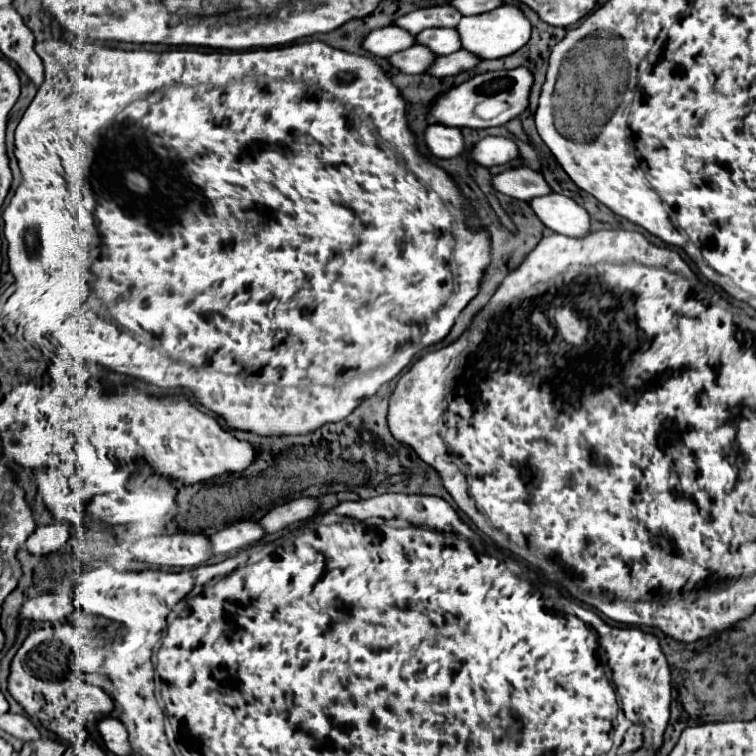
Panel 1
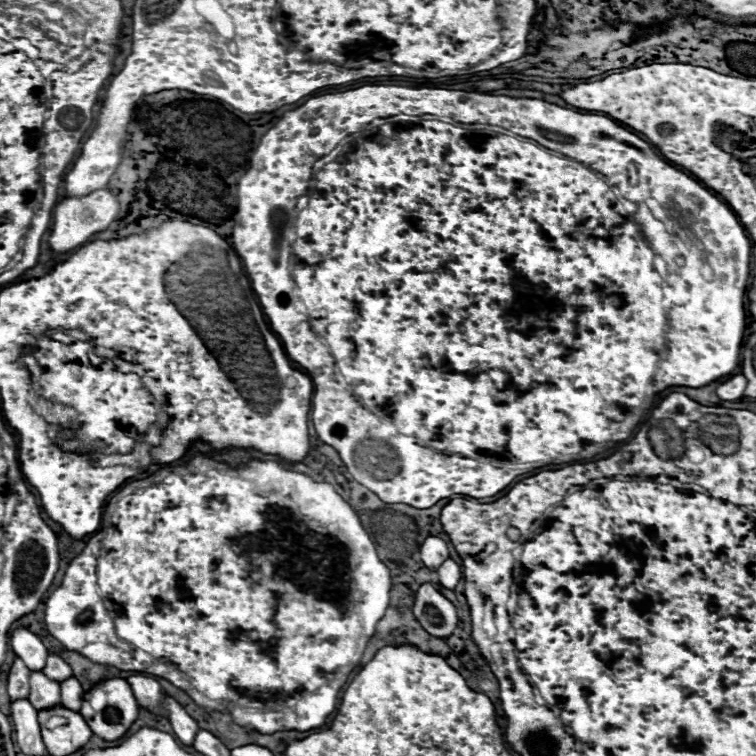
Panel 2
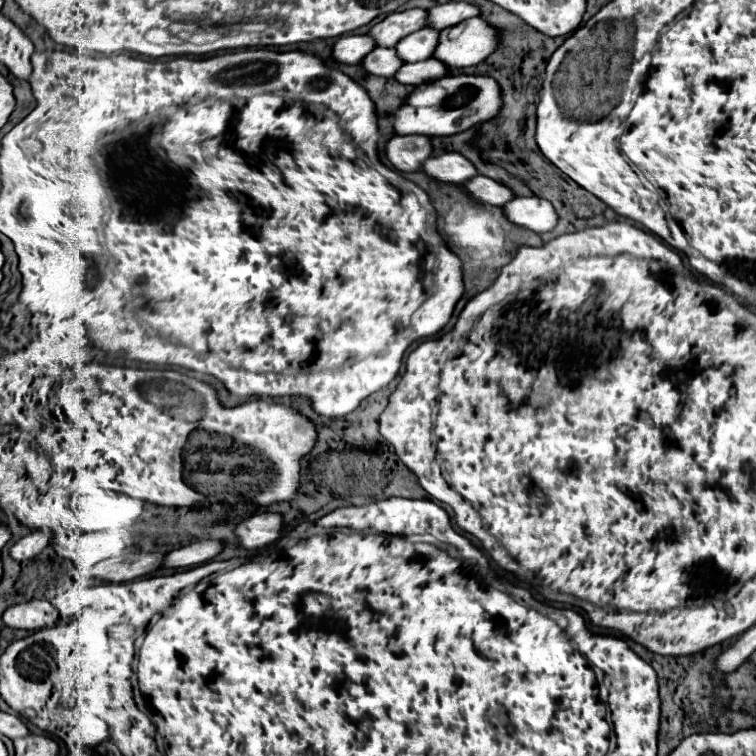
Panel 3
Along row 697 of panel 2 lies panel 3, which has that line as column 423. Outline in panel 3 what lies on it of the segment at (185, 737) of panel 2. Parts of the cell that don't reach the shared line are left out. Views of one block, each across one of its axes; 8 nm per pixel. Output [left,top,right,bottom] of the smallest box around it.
[422,152,474,184]

